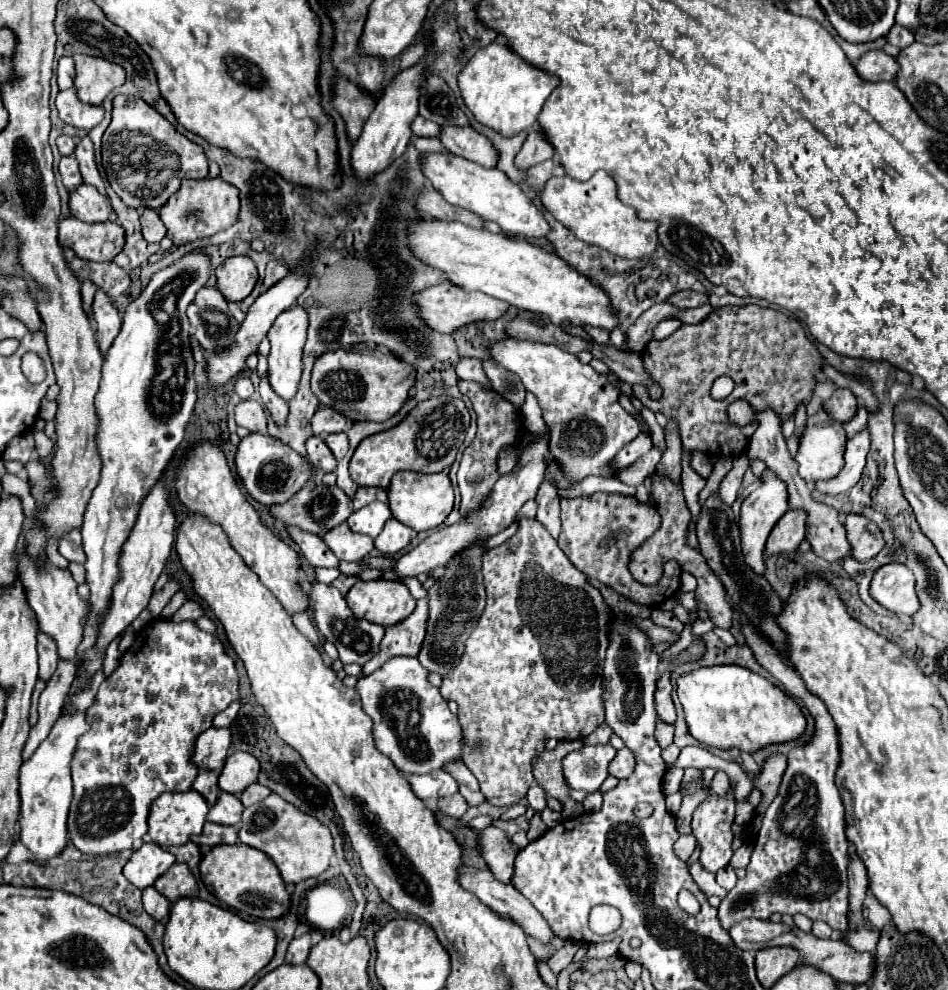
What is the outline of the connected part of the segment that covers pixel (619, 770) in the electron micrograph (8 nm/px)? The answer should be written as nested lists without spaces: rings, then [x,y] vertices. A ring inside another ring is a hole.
[[[621,749],[609,765],[609,773],[617,779],[629,777],[633,773],[633,769],[635,769],[635,755],[631,749]]]

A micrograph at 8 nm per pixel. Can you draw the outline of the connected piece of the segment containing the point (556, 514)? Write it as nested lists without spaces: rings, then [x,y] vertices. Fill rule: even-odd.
[[[543,479],[541,481],[541,487],[537,491],[537,503],[539,503],[539,509],[537,509],[537,521],[541,521],[545,525],[545,529],[553,535],[554,539],[558,539],[561,531],[561,519],[560,519],[560,501],[559,493],[557,493],[557,487],[553,483],[553,479]]]

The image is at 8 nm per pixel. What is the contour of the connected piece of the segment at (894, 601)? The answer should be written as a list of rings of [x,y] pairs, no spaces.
[[[901,563],[883,565],[871,581],[871,597],[897,615],[915,615],[921,607],[915,593],[915,577]]]

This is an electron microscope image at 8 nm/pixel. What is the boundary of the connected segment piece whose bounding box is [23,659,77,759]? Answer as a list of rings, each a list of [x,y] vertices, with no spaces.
[[[59,659],[57,671],[47,681],[45,691],[39,697],[39,721],[35,727],[31,727],[23,759],[27,759],[39,747],[39,743],[49,735],[49,729],[53,727],[53,721],[59,717],[61,705],[63,705],[63,701],[71,689],[71,683],[75,679],[75,671],[77,671],[75,661]]]

